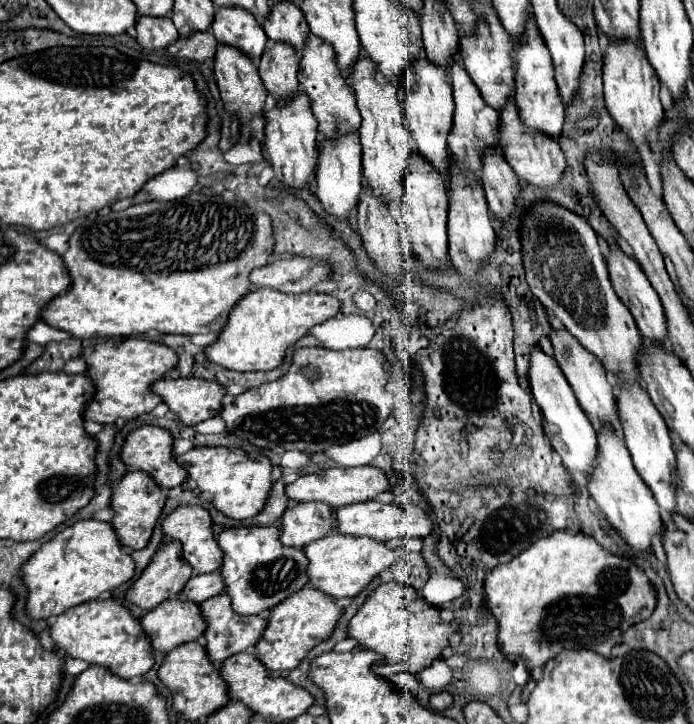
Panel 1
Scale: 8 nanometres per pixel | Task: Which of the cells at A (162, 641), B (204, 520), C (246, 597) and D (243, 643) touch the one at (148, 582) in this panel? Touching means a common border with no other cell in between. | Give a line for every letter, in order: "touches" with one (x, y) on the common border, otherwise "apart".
A: touches (164, 601)
B: touches (184, 556)
C: apart
D: apart

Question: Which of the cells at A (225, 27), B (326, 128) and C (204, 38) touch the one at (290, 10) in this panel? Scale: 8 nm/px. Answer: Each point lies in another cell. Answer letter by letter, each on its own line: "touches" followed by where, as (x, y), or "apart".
A: touches (264, 31)
B: touches (304, 42)
C: apart

